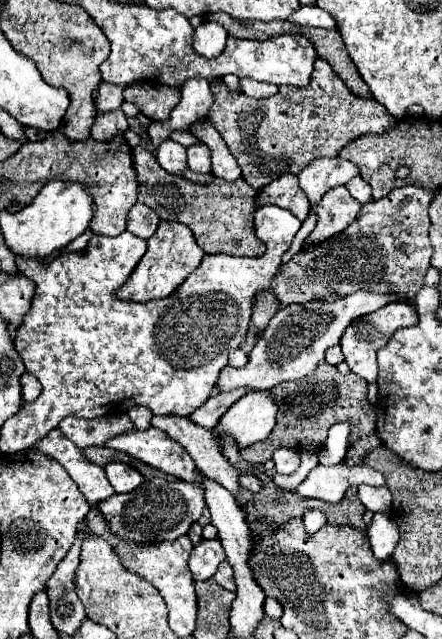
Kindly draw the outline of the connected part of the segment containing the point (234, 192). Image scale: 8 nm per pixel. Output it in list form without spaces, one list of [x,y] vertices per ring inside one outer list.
[[[142,144],[136,146],[132,152],[140,184],[138,202],[150,206],[162,220],[186,224],[194,232],[198,246],[206,254],[224,252],[230,256],[260,256],[266,252],[266,244],[254,234],[254,212],[258,192],[250,184],[246,184],[244,178],[238,178],[234,182],[214,178],[208,184],[196,184],[162,170],[154,154],[148,152]]]

